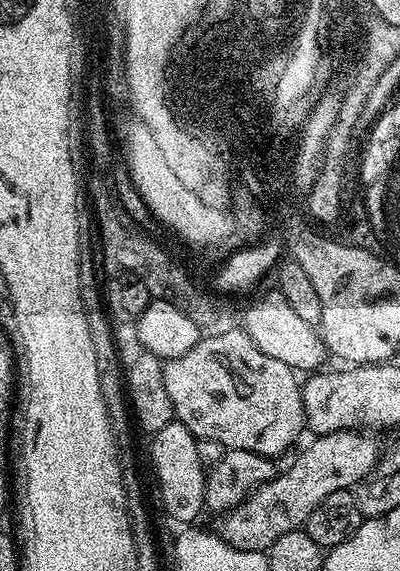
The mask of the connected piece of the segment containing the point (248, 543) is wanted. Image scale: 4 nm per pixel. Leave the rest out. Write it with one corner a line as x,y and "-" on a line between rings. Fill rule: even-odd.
341,429
338,433
323,433
314,436
312,438
314,441
294,459
293,466
286,473
285,470
278,472
275,479
261,485
243,503
224,510
218,516
221,518
215,526
217,536
223,538
229,545
234,545
236,549
269,550
271,543
275,543
279,535
287,535
287,531
302,528
307,515
311,515
311,511
315,511
315,507
319,507
319,503
323,503
327,495
335,495
335,491
344,489
352,490
364,482
365,476
377,465
377,459
383,452
382,446
377,446
377,441
373,437
376,436
365,431
348,429

